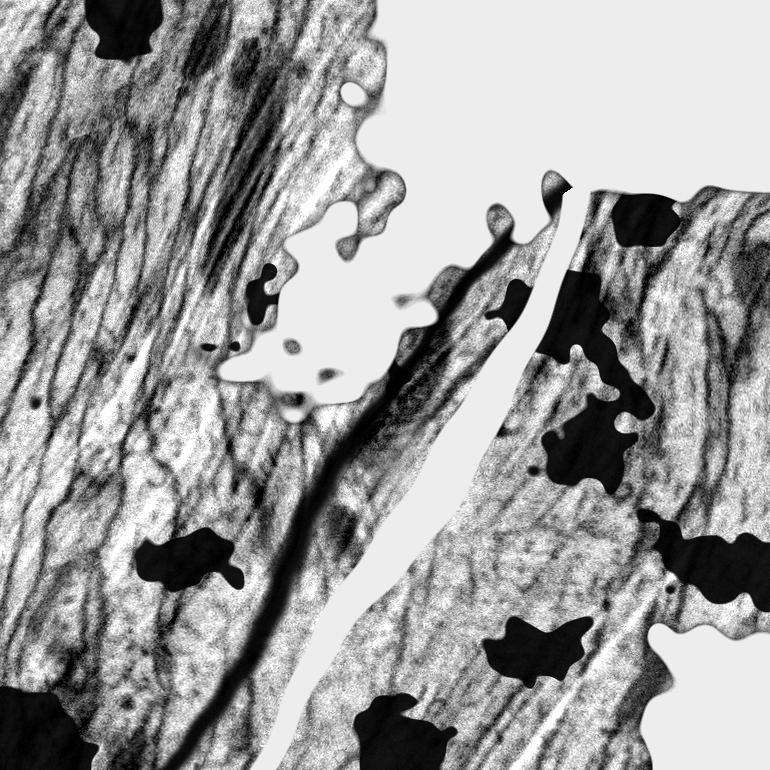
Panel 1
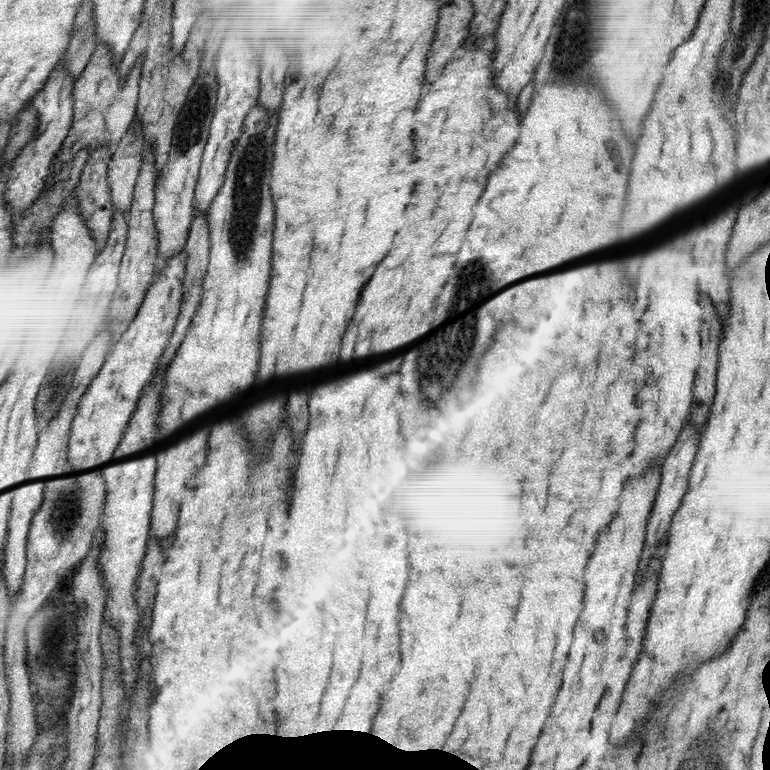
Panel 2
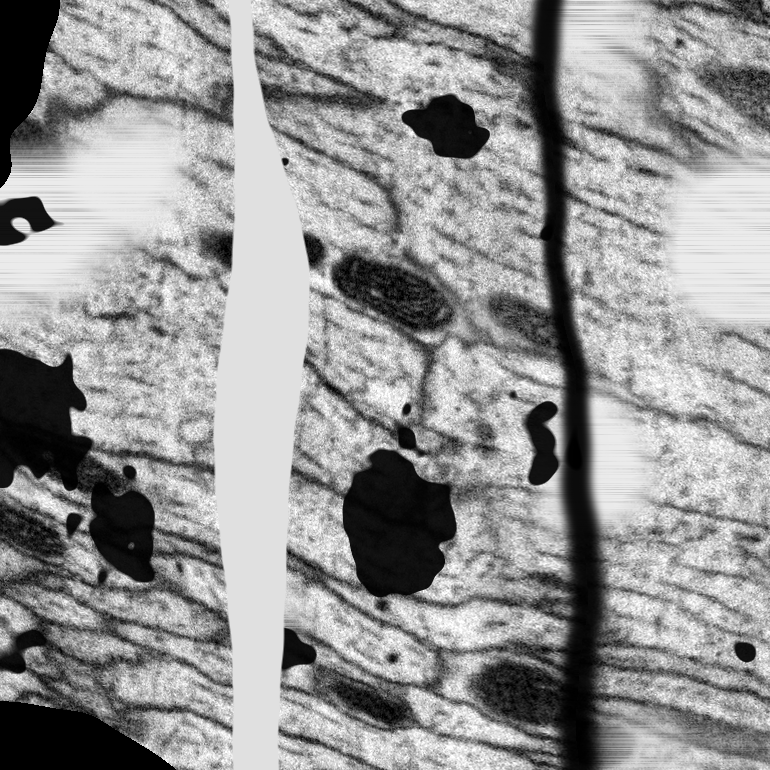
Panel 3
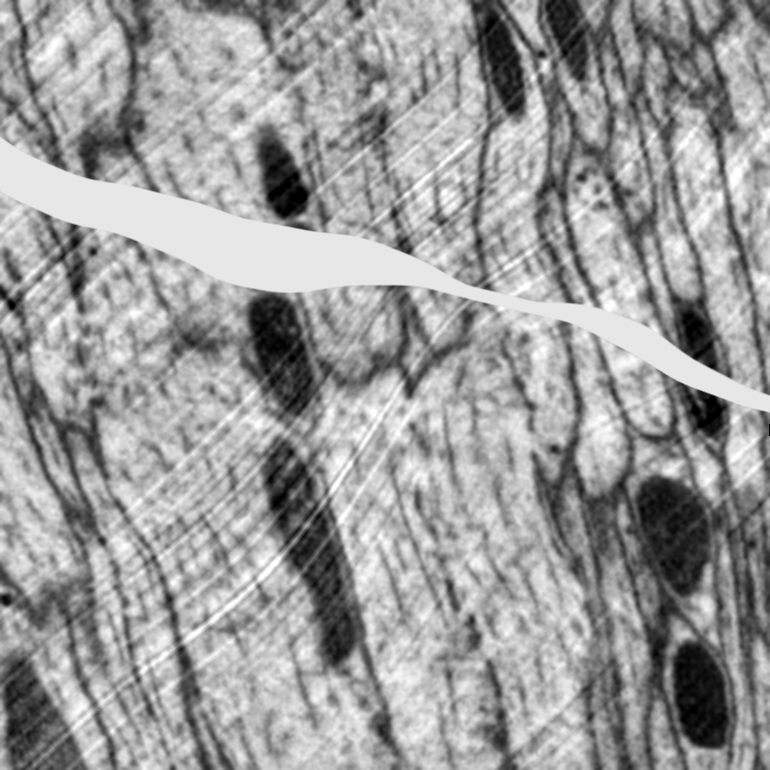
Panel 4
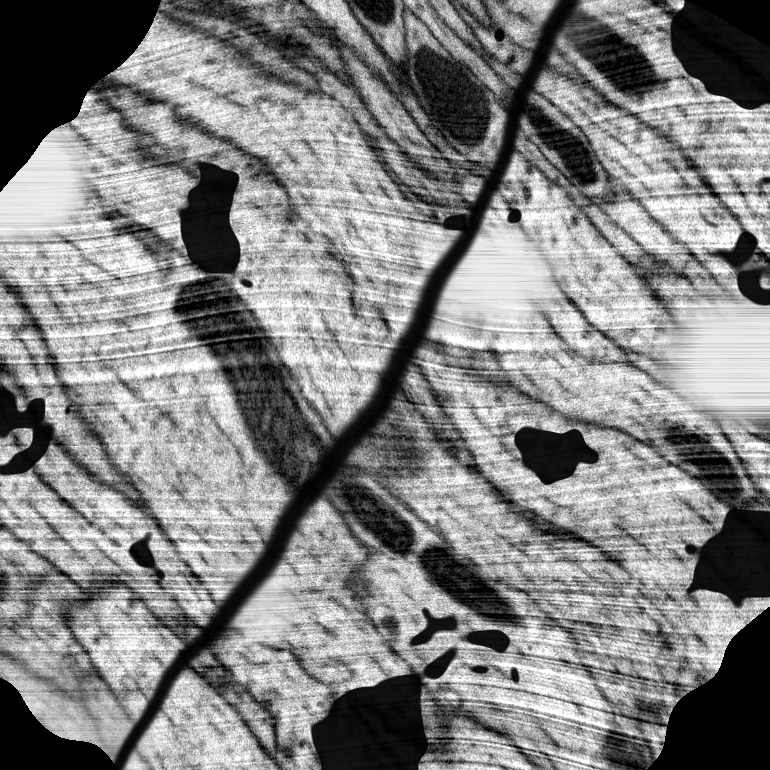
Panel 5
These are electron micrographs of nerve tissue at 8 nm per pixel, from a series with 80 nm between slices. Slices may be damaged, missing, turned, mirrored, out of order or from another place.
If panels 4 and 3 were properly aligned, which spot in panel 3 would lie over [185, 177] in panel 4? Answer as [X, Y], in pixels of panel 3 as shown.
[225, 157]

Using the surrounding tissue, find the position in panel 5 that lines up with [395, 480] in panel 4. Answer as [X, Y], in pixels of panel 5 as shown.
[348, 323]

